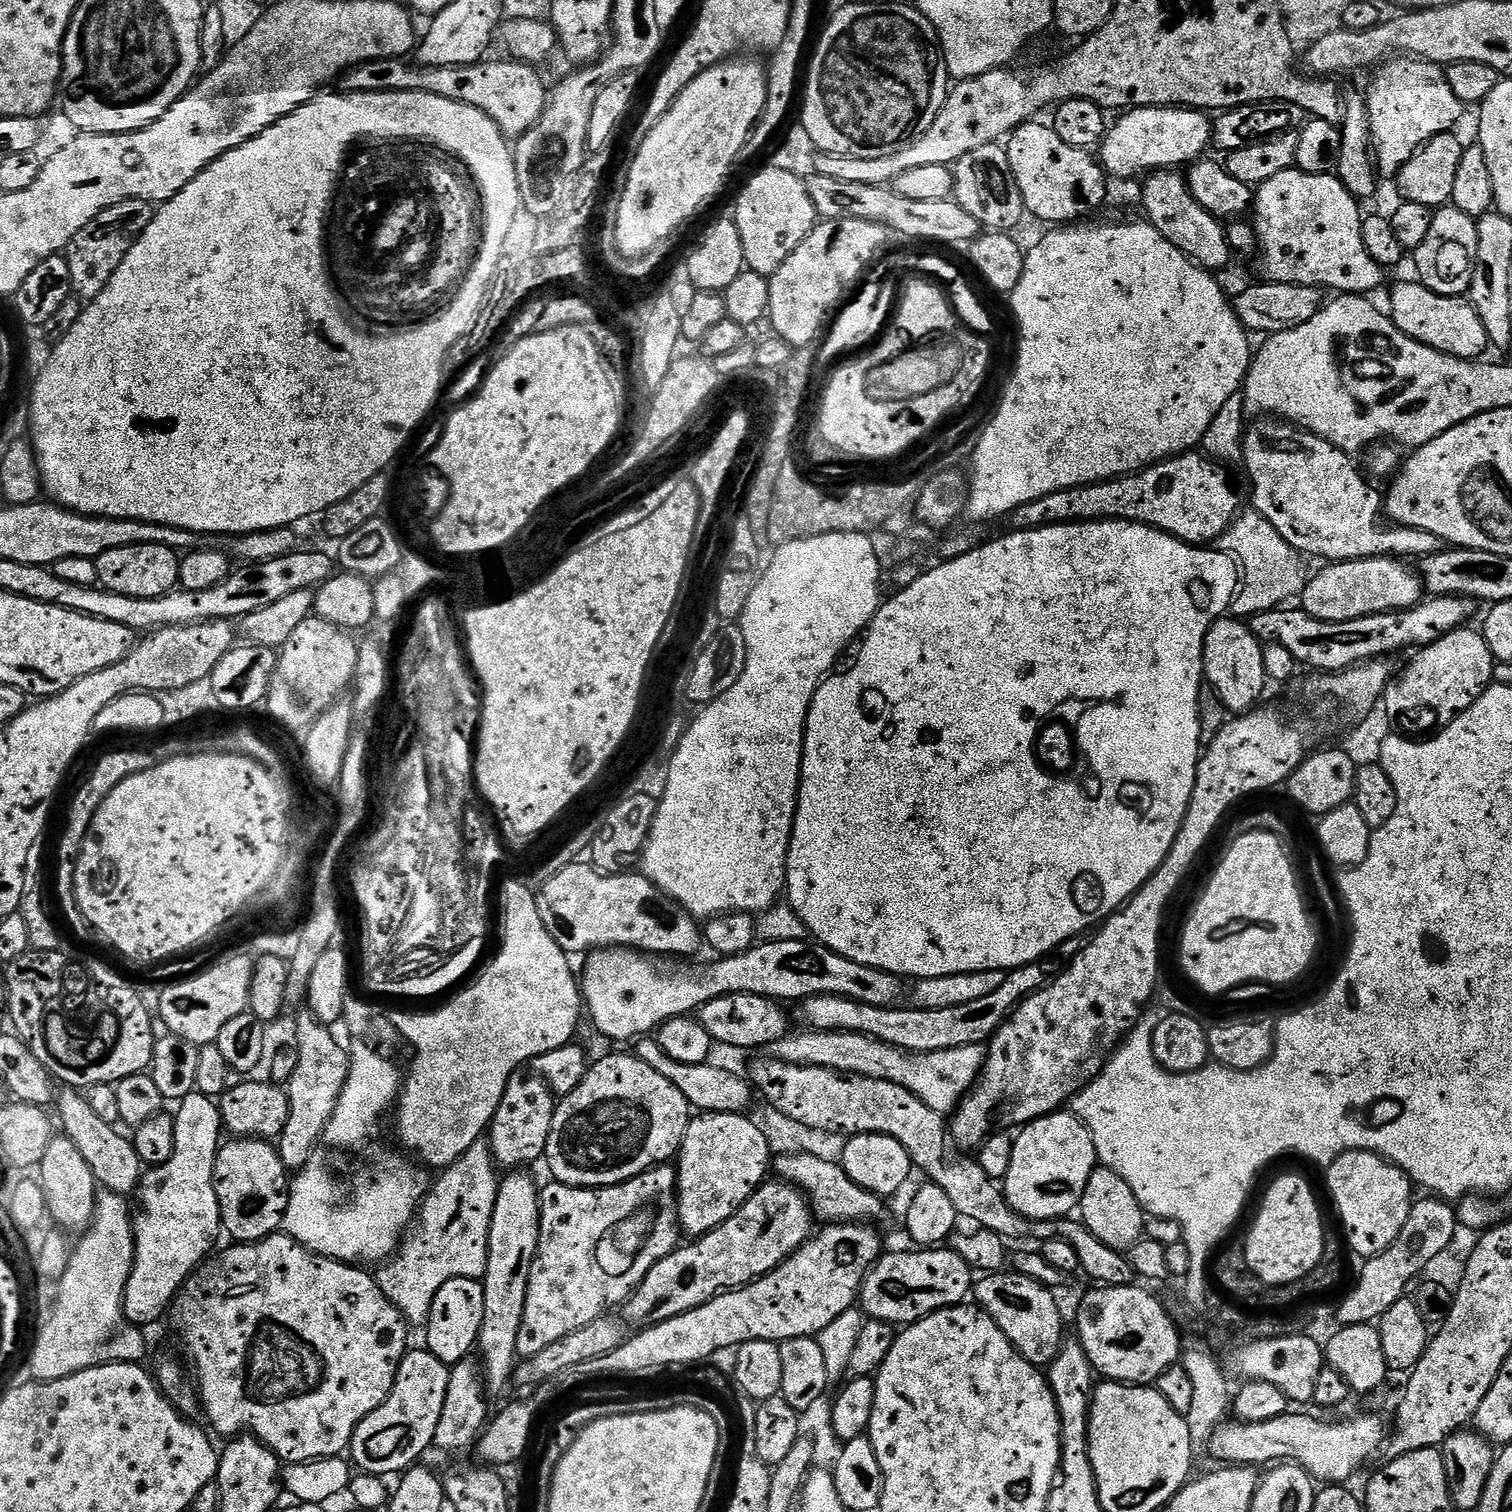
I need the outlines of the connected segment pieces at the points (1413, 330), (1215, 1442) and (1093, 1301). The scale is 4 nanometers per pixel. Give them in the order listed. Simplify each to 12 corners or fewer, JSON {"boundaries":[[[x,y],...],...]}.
{"boundaries":[[[1425,284],[1394,285],[1398,330],[1434,350],[1475,361],[1490,348],[1471,303]],[[1289,1410],[1220,1423],[1224,1466],[1299,1464],[1340,1486],[1385,1444],[1380,1416],[1341,1424]],[[1093,1287],[1076,1334],[1093,1369],[1152,1386],[1181,1359],[1159,1298]]]}

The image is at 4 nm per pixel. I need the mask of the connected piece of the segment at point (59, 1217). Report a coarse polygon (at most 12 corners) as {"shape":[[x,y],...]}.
{"shape":[[53,1135],[38,1181],[51,1223],[83,1233],[98,1185],[78,1146]]}

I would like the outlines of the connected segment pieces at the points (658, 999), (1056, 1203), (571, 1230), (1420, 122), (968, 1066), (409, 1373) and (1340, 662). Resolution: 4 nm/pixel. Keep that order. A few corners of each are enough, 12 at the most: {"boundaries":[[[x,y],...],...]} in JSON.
{"boundaries":[[[811,939],[705,968],[593,951],[582,1004],[608,1040],[743,992],[901,1003],[901,977]],[[1068,1110],[1015,1133],[1002,1181],[1033,1222],[1071,1217],[1098,1167]],[[676,1168],[545,1183],[516,1355],[635,1292],[678,1246]],[[1389,59],[1366,91],[1381,177],[1453,131],[1466,105],[1441,65]],[[789,1031],[786,1064],[889,1080],[956,1111],[982,1044],[913,1054],[857,1032]],[[405,1352],[354,1430],[360,1472],[403,1474],[433,1447],[450,1368]],[[1433,596],[1350,622],[1299,607],[1251,617],[1264,644],[1331,674],[1465,627],[1469,596]]]}

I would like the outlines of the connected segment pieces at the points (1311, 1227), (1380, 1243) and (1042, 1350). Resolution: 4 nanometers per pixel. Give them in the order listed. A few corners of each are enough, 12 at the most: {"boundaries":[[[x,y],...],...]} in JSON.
{"boundaries":[[[1300,1176],[1265,1190],[1242,1247],[1266,1286],[1322,1258],[1320,1204]],[[1373,1152],[1327,1165],[1343,1239],[1376,1256],[1398,1238],[1414,1185]],[[1015,1270],[981,1275],[975,1303],[1037,1366],[1066,1339],[1057,1293]]]}

